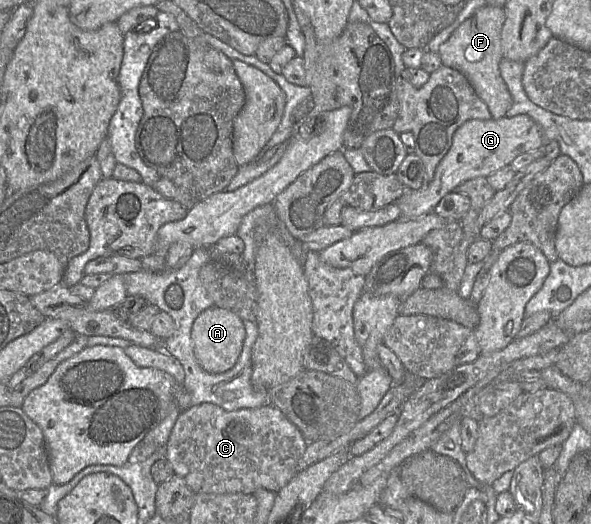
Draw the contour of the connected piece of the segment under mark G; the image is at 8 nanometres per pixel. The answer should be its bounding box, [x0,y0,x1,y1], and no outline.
[395,115,542,219]

